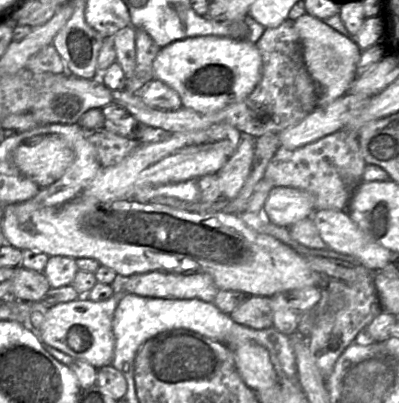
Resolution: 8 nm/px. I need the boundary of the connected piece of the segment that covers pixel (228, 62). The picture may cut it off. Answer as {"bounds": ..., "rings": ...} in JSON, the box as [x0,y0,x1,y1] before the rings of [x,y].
{"bounds":[153,36,262,113],"rings":[[[220,36],[192,37],[161,48],[153,72],[154,79],[178,93],[182,107],[211,113],[244,100],[254,90],[261,78],[262,58],[256,43]]]}

